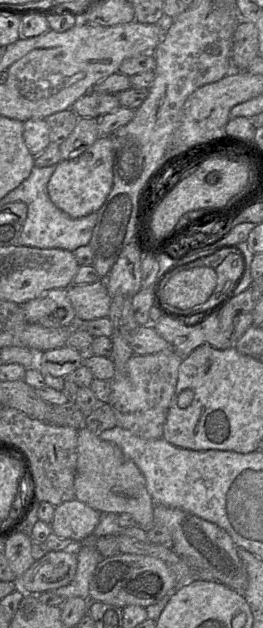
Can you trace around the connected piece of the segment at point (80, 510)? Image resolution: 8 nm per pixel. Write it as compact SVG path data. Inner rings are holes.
M73 499L55 507L50 527L55 535L76 545L94 532L100 518L99 511Z

